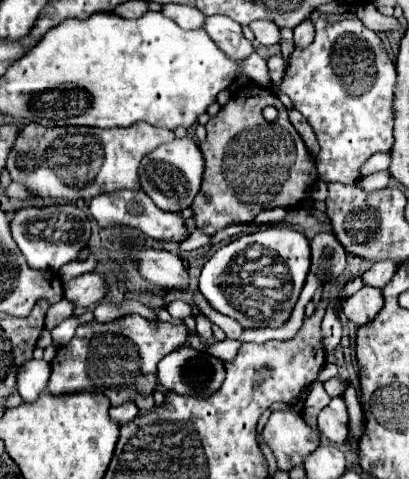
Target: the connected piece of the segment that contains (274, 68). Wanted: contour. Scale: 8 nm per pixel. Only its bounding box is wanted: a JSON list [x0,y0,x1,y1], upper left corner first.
[268,54,286,84]

